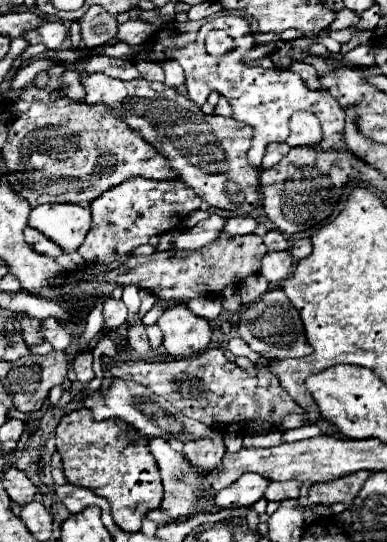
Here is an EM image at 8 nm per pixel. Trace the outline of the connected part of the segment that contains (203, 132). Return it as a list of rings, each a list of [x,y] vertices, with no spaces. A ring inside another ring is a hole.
[[[87,74],[83,76],[83,86],[87,90],[87,104],[105,104],[145,142],[151,142],[165,156],[171,170],[175,170],[177,180],[193,188],[209,206],[231,210],[239,216],[247,216],[257,206],[259,172],[247,162],[253,136],[247,124],[217,114],[207,116],[197,104],[163,82],[149,82],[145,78],[125,82],[105,74]]]

